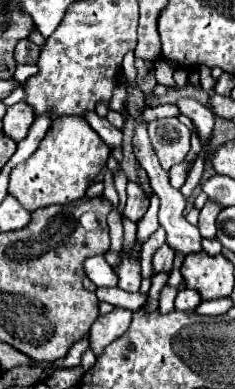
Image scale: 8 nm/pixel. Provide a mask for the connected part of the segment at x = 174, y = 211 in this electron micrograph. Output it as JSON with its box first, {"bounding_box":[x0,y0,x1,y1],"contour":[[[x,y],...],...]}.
{"bounding_box":[132,112,202,254],"contour":[[[138,112],[134,116],[134,138],[132,138],[132,146],[134,146],[134,156],[138,160],[138,164],[146,170],[148,174],[148,180],[150,180],[150,186],[152,186],[152,192],[160,198],[160,224],[164,226],[166,230],[166,244],[170,244],[176,252],[182,252],[182,254],[192,254],[192,252],[198,252],[202,246],[200,246],[200,232],[198,232],[198,226],[192,226],[186,218],[184,218],[184,206],[186,206],[186,198],[182,196],[180,190],[174,190],[168,182],[168,172],[162,170],[160,162],[158,162],[158,156],[154,154],[154,148],[150,144],[150,138],[148,138],[148,132],[146,132],[146,122],[142,120],[142,112]]]}

